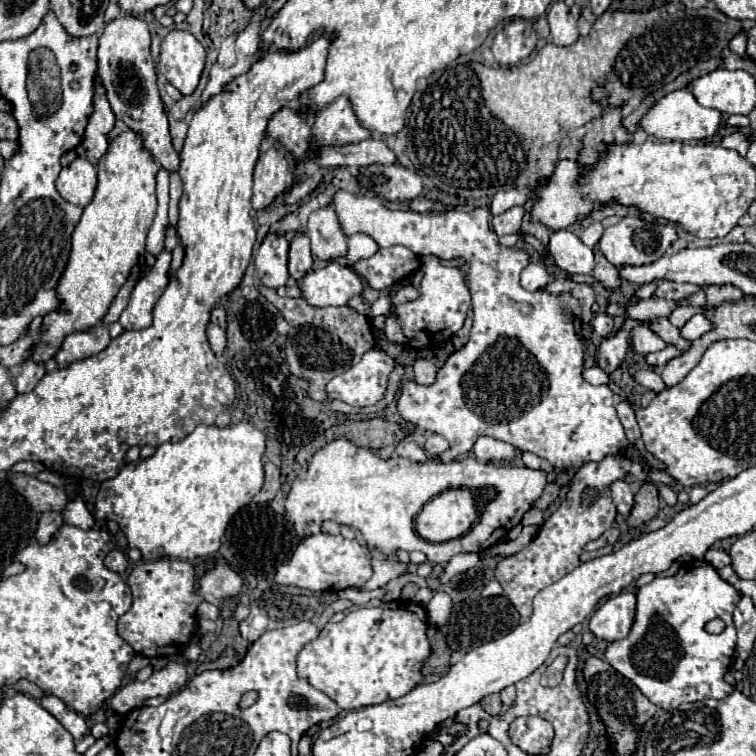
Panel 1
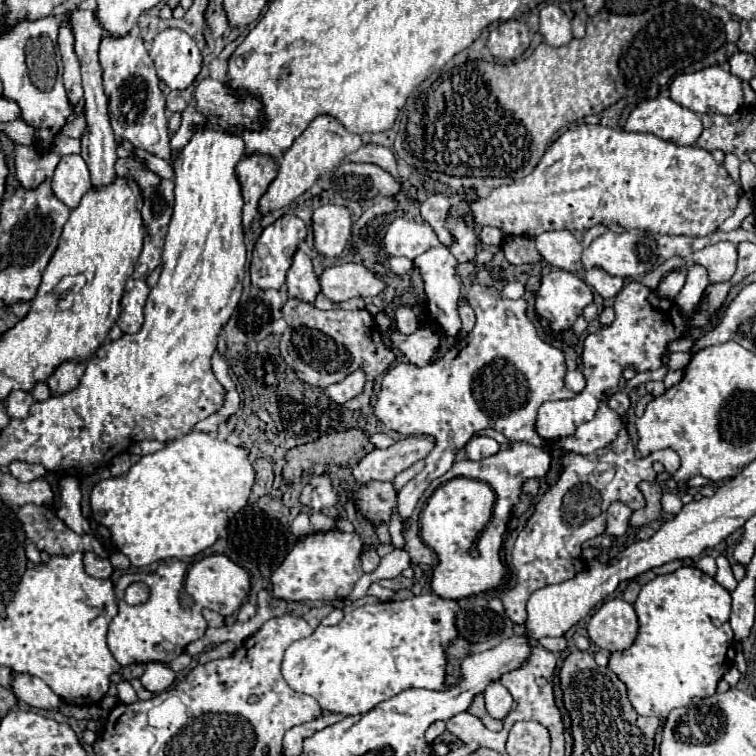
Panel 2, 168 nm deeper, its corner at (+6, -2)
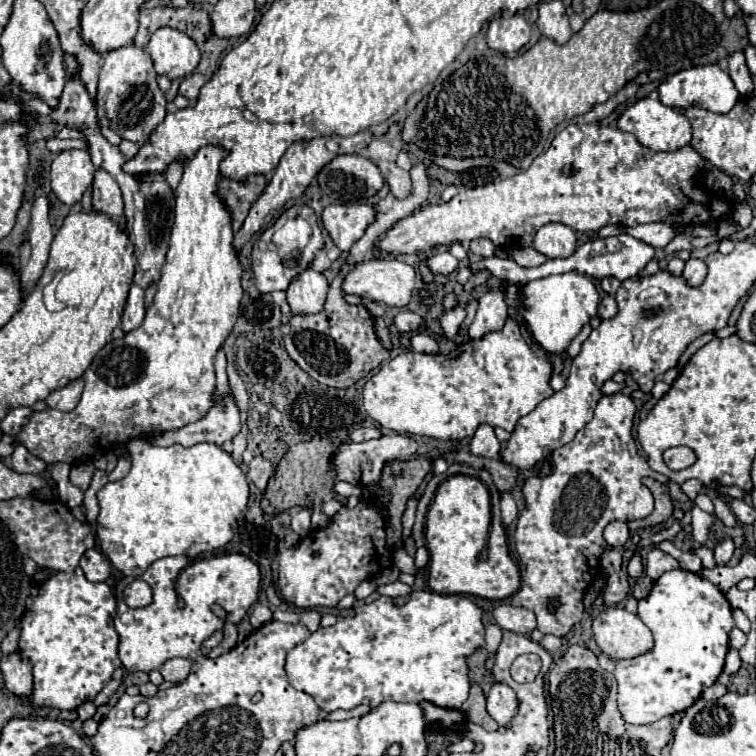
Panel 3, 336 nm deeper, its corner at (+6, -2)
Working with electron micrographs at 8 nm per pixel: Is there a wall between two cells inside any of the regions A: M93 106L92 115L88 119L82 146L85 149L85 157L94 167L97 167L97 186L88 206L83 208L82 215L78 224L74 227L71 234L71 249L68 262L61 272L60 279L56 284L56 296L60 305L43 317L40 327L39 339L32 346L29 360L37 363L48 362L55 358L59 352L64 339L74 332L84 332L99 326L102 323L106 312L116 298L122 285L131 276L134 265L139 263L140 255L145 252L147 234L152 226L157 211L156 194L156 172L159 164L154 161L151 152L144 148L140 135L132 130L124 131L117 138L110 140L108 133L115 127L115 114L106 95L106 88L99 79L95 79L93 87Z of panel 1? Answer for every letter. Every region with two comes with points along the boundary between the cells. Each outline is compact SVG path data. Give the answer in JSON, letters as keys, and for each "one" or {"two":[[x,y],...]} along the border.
{"A":{"two":[[111,140],[105,153],[97,166]]}}

